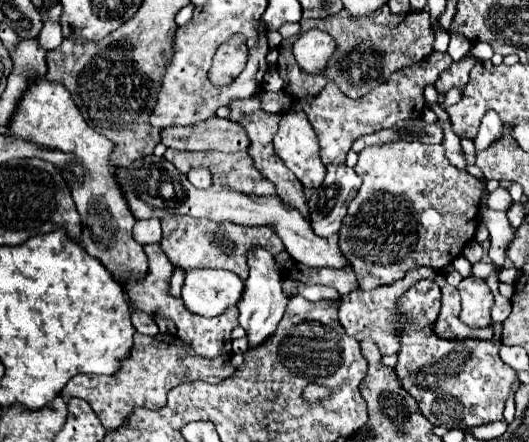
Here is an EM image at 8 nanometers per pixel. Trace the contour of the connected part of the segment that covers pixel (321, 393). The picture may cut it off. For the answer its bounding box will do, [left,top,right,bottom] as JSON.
[303,384,327,402]

